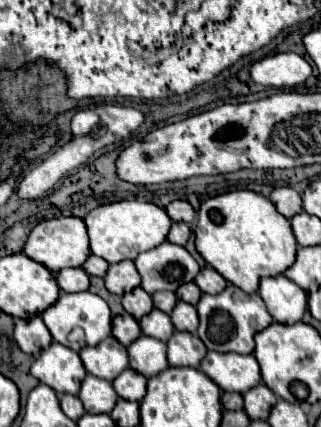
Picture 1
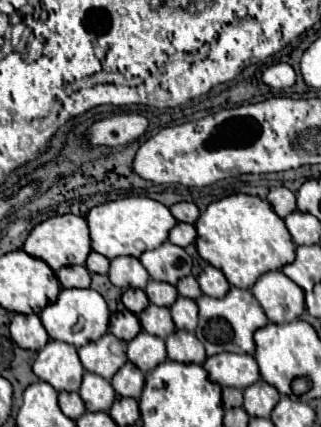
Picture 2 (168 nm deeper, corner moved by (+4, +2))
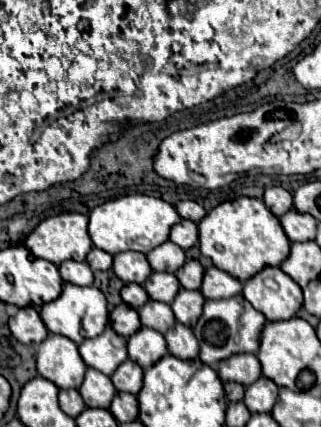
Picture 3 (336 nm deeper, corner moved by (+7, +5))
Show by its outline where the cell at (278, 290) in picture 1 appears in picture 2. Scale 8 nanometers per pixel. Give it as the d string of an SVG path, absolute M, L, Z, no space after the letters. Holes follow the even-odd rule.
M281 270L263 274L251 288L251 294L257 298L267 318L275 324L297 320L305 308L303 290Z

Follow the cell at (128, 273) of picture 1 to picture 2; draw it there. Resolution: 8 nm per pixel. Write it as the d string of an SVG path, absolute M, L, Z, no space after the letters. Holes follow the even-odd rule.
M119 256L111 260L109 272L107 272L109 280L113 286L127 290L127 288L145 288L149 274L147 270L143 270L141 262L133 256Z

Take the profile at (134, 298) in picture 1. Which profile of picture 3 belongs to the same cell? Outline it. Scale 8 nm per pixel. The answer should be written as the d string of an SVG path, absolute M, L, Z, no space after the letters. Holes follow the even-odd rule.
M126 283L126 285L122 287L120 295L122 295L124 303L128 303L130 307L136 307L136 309L140 309L140 307L150 299L148 293L144 291L144 287L138 285L138 283Z

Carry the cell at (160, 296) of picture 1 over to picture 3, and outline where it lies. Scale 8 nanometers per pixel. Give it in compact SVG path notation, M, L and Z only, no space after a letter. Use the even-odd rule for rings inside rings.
M154 271L146 279L144 289L148 291L150 299L162 301L162 303L172 303L174 297L176 297L176 293L180 291L180 281L176 279L174 273L166 273L166 271L158 273L158 271Z

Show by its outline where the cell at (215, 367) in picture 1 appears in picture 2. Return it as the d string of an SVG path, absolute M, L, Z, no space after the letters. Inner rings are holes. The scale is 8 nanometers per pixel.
M215 354L203 362L203 368L209 372L209 378L221 388L239 388L245 390L251 382L259 380L259 366L249 354Z

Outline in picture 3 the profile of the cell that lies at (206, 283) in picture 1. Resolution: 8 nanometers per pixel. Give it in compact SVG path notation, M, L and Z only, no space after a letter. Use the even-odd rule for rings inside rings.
M208 267L200 291L206 299L228 299L242 291L242 283L218 267Z

